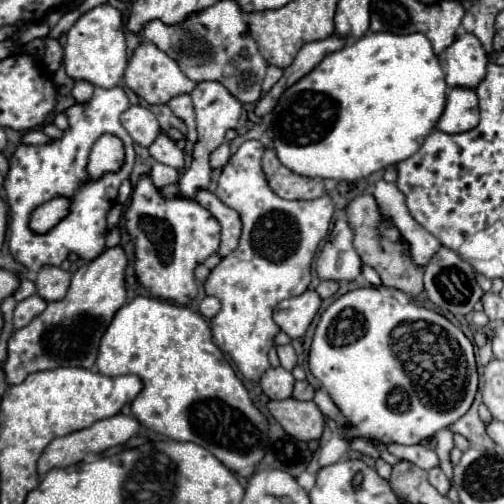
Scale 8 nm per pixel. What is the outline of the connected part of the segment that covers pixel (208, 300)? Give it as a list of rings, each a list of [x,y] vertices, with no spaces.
[[[204,297],[198,309],[200,309],[200,313],[202,313],[204,317],[212,319],[212,317],[214,317],[214,315],[220,311],[220,301],[218,301],[216,297]]]

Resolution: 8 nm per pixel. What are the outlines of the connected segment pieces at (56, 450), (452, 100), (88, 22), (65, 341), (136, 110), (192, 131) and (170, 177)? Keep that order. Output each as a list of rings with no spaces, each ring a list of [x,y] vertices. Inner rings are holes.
[[[114,415],[114,417],[108,417],[108,419],[100,419],[96,423],[92,423],[90,427],[86,429],[80,429],[80,431],[74,431],[70,435],[64,435],[64,437],[56,437],[42,453],[40,461],[38,461],[38,473],[44,475],[48,473],[52,467],[68,467],[72,463],[80,463],[88,453],[100,453],[108,447],[114,447],[114,445],[122,445],[126,443],[130,437],[134,437],[140,429],[140,423],[132,417],[132,415]]]
[[[452,87],[448,93],[446,109],[438,121],[438,129],[444,133],[464,133],[478,123],[478,97],[474,89]]]
[[[98,5],[84,13],[66,35],[68,41],[64,47],[64,67],[70,79],[82,79],[104,89],[112,89],[122,83],[126,69],[126,39],[118,9],[112,5]]]
[[[122,245],[106,249],[94,261],[82,265],[74,275],[64,299],[48,303],[26,327],[12,333],[8,339],[8,353],[2,363],[4,379],[8,385],[22,383],[26,375],[58,367],[84,367],[92,369],[98,355],[100,337],[108,329],[116,311],[126,303],[124,271],[128,257]]]
[[[132,105],[128,111],[124,111],[122,125],[126,127],[126,131],[130,133],[134,143],[138,143],[140,147],[150,147],[152,141],[156,139],[156,135],[160,133],[158,119],[154,117],[154,113],[150,109],[146,109],[142,105]]]
[[[184,93],[184,95],[178,95],[178,97],[170,99],[168,107],[172,109],[172,113],[174,113],[178,119],[182,119],[182,121],[186,123],[186,127],[188,127],[187,140],[195,143],[198,136],[194,125],[194,107],[192,107],[192,99],[190,99],[190,95]]]
[[[154,163],[150,167],[150,177],[152,177],[152,183],[156,187],[166,187],[166,185],[172,185],[178,181],[178,171],[174,167],[168,167],[168,165],[162,165],[162,163]]]

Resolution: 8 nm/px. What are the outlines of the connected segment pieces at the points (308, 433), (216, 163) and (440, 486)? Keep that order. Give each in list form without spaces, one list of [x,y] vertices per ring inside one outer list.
[[[282,399],[268,403],[270,415],[284,427],[284,431],[300,441],[312,441],[322,437],[324,415],[316,407],[314,401],[298,401],[298,399]]]
[[[224,142],[210,155],[210,166],[213,169],[223,168],[229,161],[230,157],[230,147],[227,142]]]
[[[434,467],[434,469],[428,471],[428,475],[430,475],[430,485],[432,485],[434,489],[438,489],[442,495],[446,495],[448,489],[450,489],[450,481],[448,481],[448,477],[442,473],[442,469],[440,469],[440,467]]]

